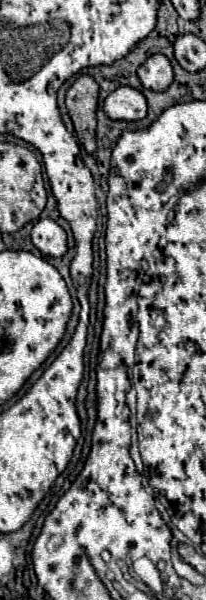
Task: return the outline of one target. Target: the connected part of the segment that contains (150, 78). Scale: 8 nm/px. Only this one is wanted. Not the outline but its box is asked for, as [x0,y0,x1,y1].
[138,53,174,91]

